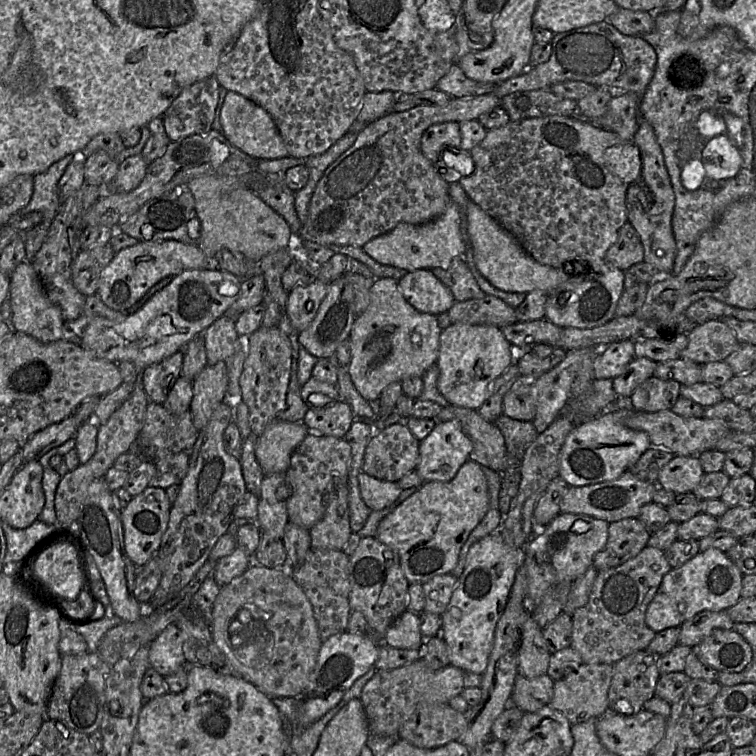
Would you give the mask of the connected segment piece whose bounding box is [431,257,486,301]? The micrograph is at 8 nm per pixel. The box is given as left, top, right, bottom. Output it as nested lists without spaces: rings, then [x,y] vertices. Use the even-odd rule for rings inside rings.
[[[463,257],[453,259],[451,265],[446,269],[434,268],[431,269],[431,271],[443,284],[445,284],[449,288],[455,301],[481,299],[486,296],[486,294],[478,286],[473,274],[471,273],[468,265],[465,263]]]

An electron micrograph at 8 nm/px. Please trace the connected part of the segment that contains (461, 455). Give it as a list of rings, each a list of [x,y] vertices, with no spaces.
[[[457,420],[437,423],[433,430],[419,443],[419,462],[415,471],[424,482],[448,482],[459,468],[471,457],[473,442]]]

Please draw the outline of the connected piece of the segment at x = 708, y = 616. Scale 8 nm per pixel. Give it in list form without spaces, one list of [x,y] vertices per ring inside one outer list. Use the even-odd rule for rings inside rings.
[[[725,610],[698,612],[680,625],[678,644],[691,648],[707,637],[713,629],[732,629],[733,623]]]

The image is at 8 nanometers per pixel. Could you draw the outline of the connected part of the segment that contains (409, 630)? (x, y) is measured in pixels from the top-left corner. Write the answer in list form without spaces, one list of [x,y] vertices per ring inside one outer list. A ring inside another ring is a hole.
[[[404,612],[387,630],[384,642],[400,649],[420,649],[426,640],[420,630],[420,613]]]

